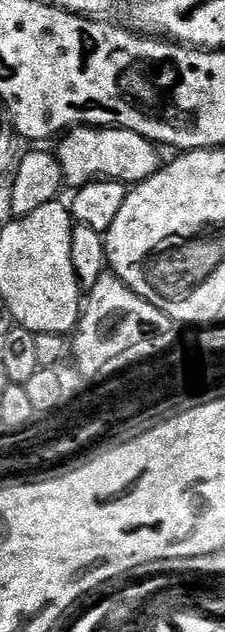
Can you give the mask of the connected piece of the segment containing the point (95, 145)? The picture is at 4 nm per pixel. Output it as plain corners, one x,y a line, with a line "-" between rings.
76,126
68,129
58,142
57,157
63,170
63,181
71,188
84,186
87,182
100,178
111,178
114,182
124,184
138,184
149,180
149,176
156,174
161,165
156,143
125,128

